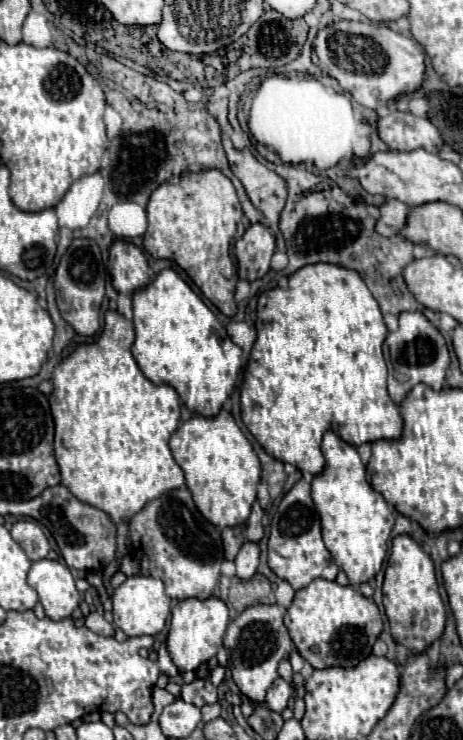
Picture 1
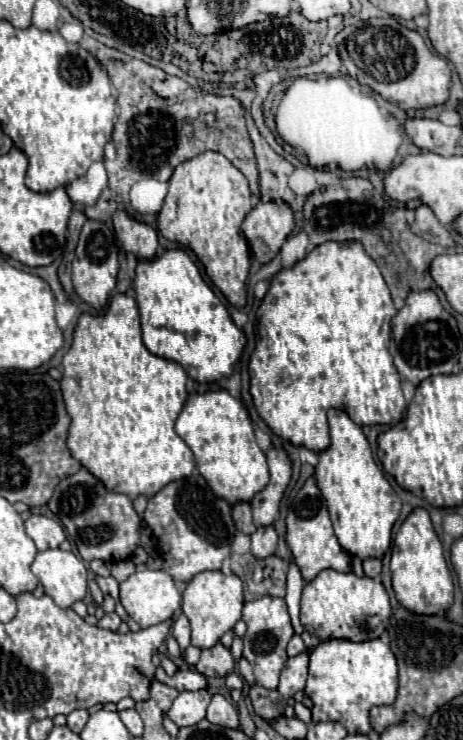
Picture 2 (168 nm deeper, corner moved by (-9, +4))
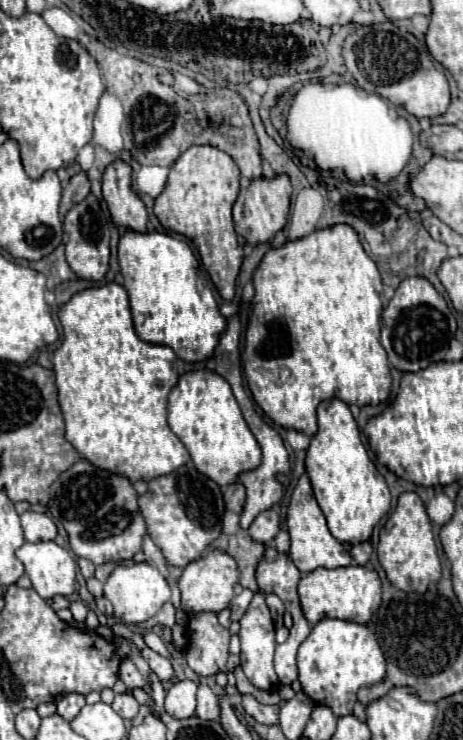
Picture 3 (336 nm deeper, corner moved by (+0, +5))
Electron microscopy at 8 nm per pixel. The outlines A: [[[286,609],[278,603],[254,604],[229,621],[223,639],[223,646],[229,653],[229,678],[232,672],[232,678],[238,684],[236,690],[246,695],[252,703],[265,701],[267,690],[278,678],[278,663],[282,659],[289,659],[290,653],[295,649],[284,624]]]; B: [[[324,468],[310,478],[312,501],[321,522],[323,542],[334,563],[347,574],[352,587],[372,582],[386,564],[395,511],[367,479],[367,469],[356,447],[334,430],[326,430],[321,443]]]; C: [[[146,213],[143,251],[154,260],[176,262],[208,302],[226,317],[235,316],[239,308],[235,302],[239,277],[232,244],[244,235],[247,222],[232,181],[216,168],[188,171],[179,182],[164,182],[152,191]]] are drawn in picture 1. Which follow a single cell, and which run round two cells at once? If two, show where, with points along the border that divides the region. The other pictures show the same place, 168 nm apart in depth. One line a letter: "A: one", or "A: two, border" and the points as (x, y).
A: one
B: one
C: one

